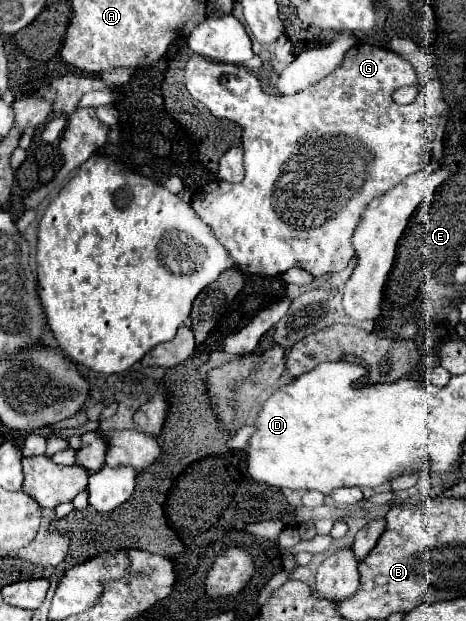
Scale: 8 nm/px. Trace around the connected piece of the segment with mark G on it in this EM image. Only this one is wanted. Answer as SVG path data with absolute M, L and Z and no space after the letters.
M359 44L353 46L351 50L347 50L341 66L337 66L329 76L325 76L323 80L311 84L309 88L291 94L291 96L283 96L283 94L265 94L261 90L259 80L245 68L239 64L223 64L223 62L215 62L215 60L207 60L203 56L191 56L185 64L185 86L189 90L189 94L199 100L203 106L209 108L209 112L215 118L227 118L233 120L235 124L239 124L243 128L243 152L245 152L245 178L239 184L231 184L231 182L223 182L223 180L213 180L207 186L199 188L193 196L191 206L195 208L197 216L207 222L213 232L217 234L219 242L227 248L227 252L233 256L235 264L239 266L241 272L247 274L261 274L261 276L279 276L283 272L287 272L289 268L303 268L307 272L311 272L315 278L323 276L323 274L331 274L331 272L339 272L343 270L349 260L353 258L353 250L351 250L351 232L355 230L355 222L359 222L363 210L367 208L367 204L385 194L389 188L393 188L397 182L401 182L403 178L407 178L409 174L415 174L419 170L423 170L431 160L434 148L445 147L445 132L447 132L447 122L449 122L449 106L443 100L441 92L435 92L429 86L423 86L419 82L419 74L415 70L413 64L409 64L405 58L401 58L399 54L391 52L391 50L383 50L379 46L369 46L369 44Z

